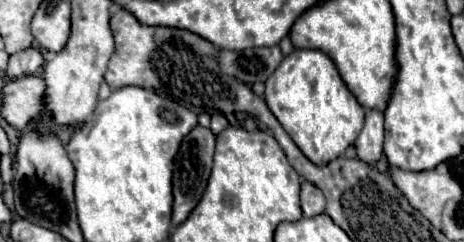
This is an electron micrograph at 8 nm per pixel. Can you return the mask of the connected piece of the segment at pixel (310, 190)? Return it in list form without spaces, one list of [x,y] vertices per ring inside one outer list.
[[[301,180],[301,208],[303,208],[303,216],[315,216],[325,210],[323,192],[307,180]]]

